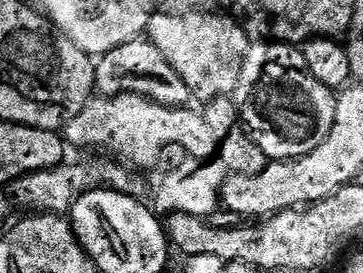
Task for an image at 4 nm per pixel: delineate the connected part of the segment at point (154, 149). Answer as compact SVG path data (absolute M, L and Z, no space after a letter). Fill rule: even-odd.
M138 92L97 95L64 125L62 136L71 147L73 144L76 148L101 148L136 170L154 167L162 160L164 148L171 144L186 146L189 157L196 161L209 161L220 151L218 134L206 122L203 111L195 112L192 106L160 104Z

